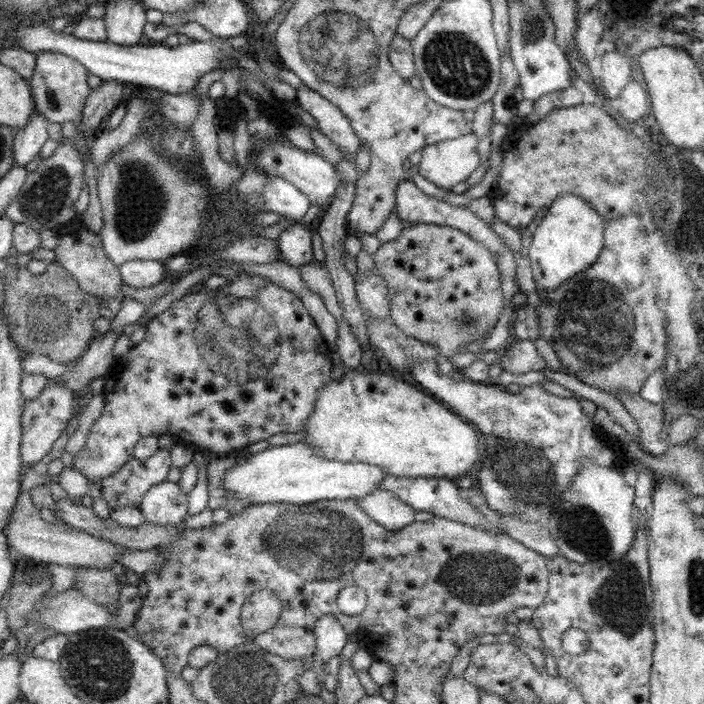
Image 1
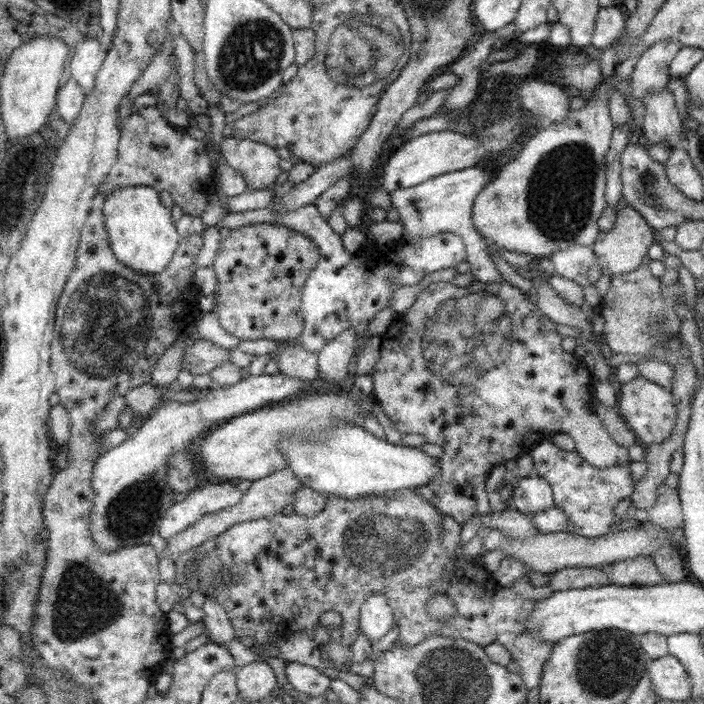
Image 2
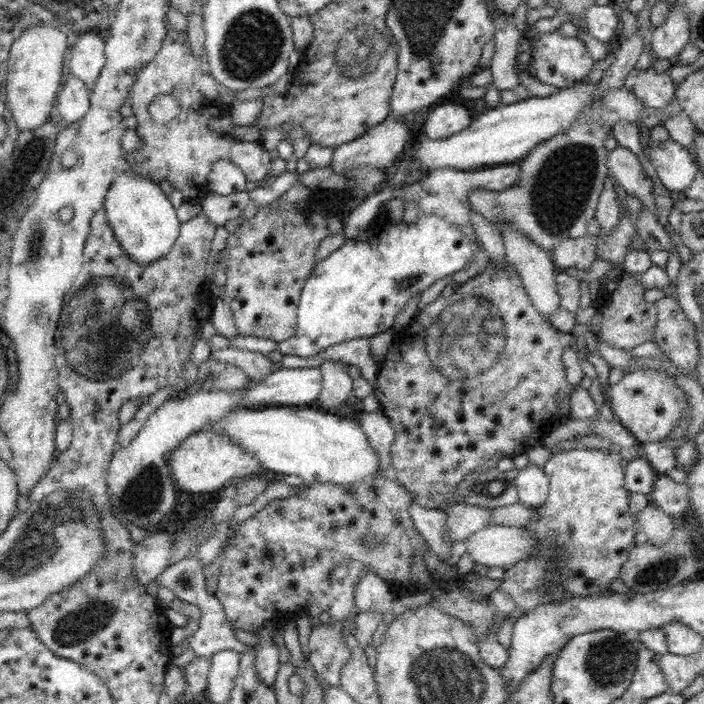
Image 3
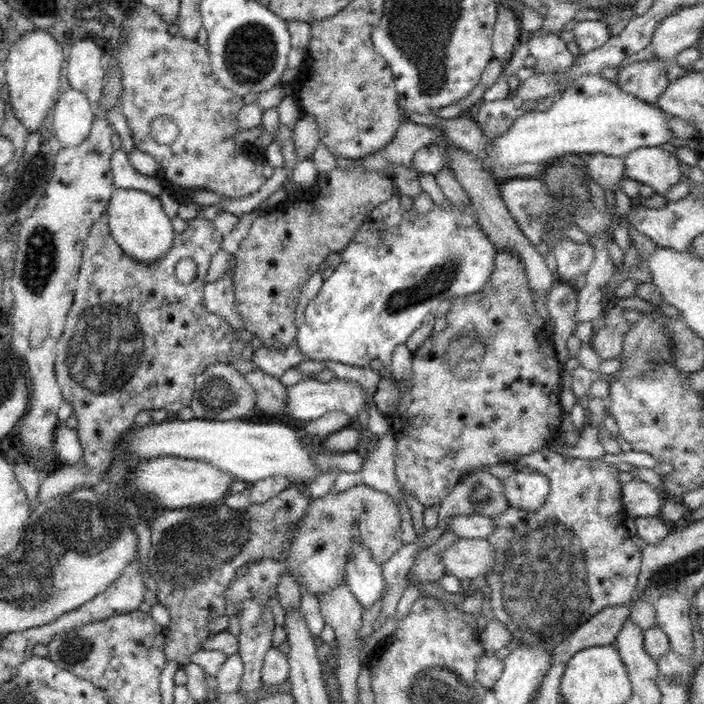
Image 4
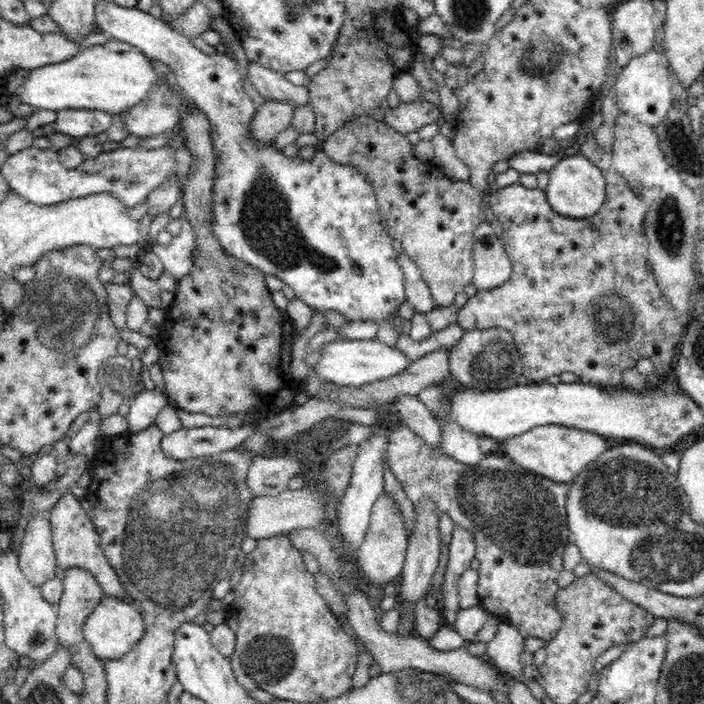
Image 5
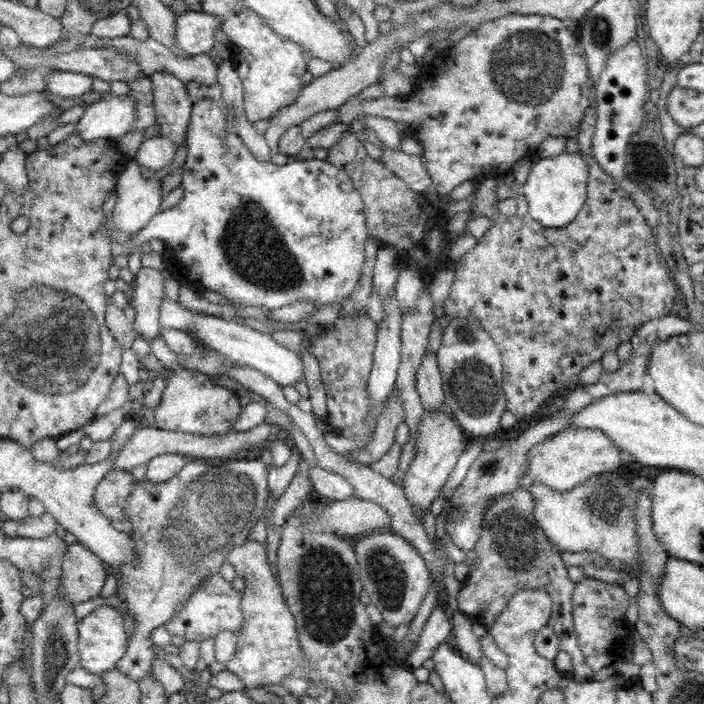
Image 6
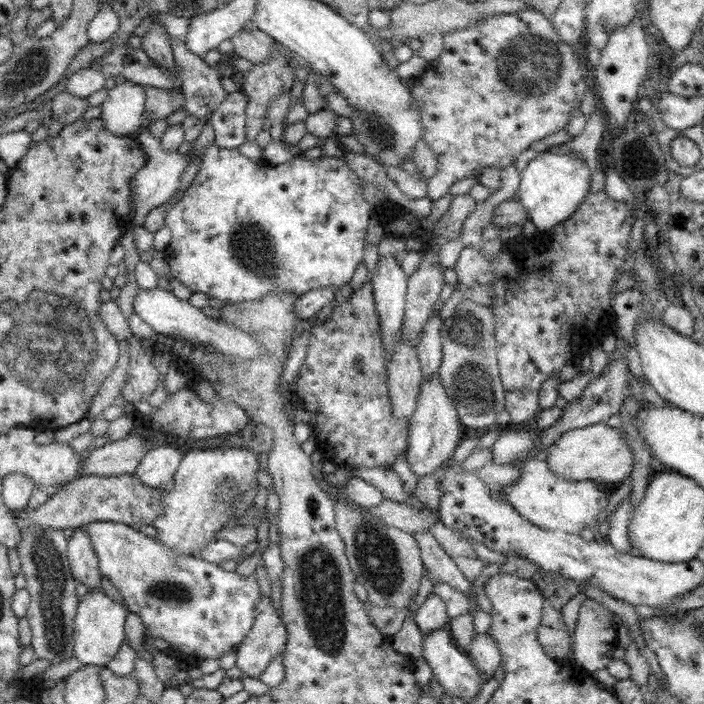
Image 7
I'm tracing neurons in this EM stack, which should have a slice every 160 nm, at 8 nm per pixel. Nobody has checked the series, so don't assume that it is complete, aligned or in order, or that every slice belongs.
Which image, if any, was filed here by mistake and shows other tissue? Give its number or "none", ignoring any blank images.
none

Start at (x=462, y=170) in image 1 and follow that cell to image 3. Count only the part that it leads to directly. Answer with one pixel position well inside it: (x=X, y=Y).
(x=184, y=152)

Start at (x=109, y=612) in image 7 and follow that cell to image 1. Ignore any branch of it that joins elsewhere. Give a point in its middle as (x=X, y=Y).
(x=112, y=670)

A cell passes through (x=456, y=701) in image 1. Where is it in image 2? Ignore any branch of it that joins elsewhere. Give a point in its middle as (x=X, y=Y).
(x=256, y=682)

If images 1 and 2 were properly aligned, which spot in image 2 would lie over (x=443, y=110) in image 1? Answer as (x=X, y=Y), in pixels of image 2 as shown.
(x=260, y=110)

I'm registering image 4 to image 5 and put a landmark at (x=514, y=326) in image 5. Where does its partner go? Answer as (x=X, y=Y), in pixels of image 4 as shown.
(x=201, y=360)

